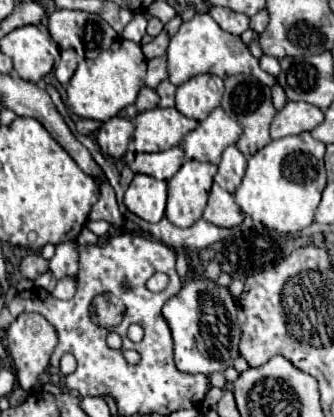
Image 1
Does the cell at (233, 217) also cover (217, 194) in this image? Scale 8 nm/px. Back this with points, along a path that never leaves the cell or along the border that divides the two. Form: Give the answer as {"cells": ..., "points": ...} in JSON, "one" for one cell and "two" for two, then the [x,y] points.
{"cells":"one","points":[[229,205]]}

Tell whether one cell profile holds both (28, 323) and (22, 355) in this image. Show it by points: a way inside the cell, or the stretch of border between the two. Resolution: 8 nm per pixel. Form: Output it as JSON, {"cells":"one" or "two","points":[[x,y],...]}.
{"cells":"one","points":[[28,339]]}

